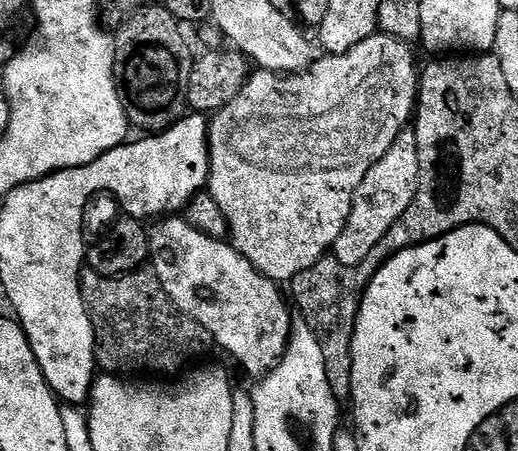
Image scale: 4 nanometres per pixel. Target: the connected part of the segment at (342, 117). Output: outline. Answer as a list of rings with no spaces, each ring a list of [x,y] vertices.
[[[376,32],[372,37],[363,39],[355,47],[351,47],[346,53],[330,53],[321,55],[314,60],[309,68],[304,69],[302,73],[292,75],[282,75],[280,73],[266,73],[264,71],[250,72],[247,83],[223,107],[219,112],[212,114],[209,121],[209,184],[207,191],[219,203],[219,208],[223,210],[223,215],[227,215],[229,224],[228,240],[233,248],[243,255],[264,277],[270,277],[278,283],[292,282],[299,271],[307,271],[311,263],[319,263],[321,257],[326,256],[332,250],[335,239],[343,231],[347,219],[351,215],[353,206],[353,196],[363,183],[367,171],[391,151],[391,143],[401,134],[402,129],[406,128],[414,120],[417,107],[417,90],[419,88],[419,64],[417,57],[413,54],[414,46],[407,41],[400,41],[391,35],[383,32]]]

